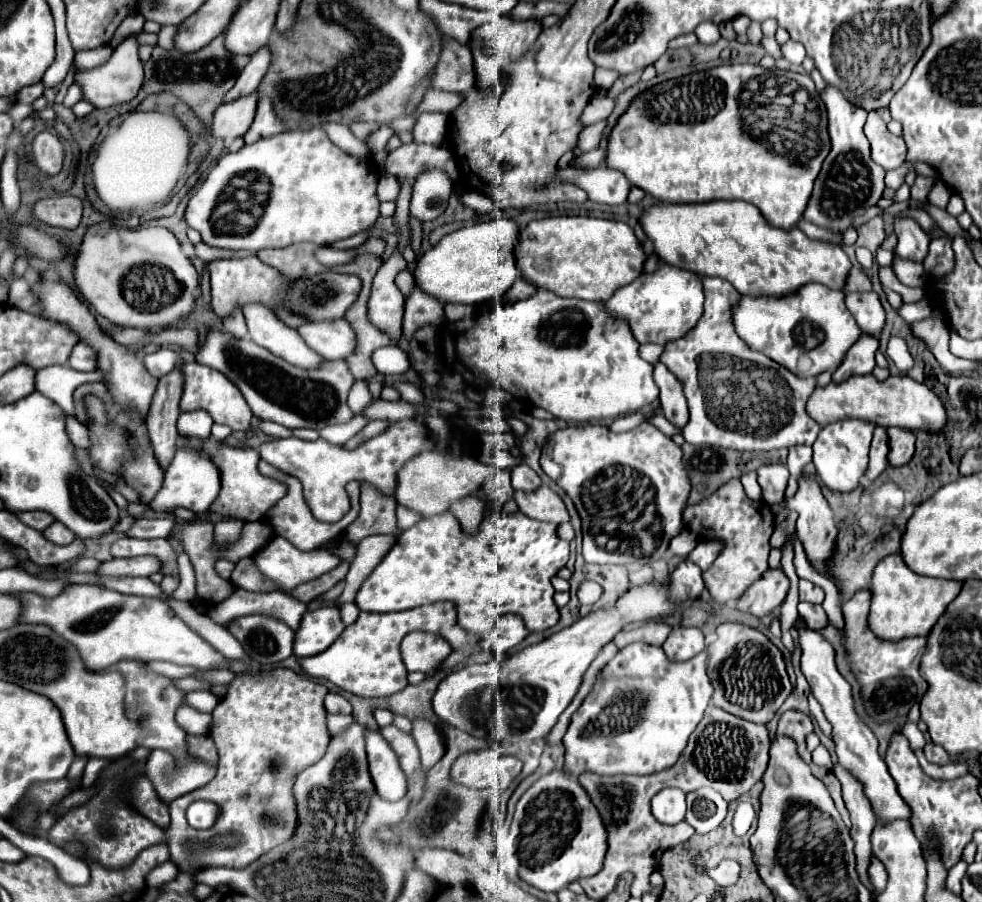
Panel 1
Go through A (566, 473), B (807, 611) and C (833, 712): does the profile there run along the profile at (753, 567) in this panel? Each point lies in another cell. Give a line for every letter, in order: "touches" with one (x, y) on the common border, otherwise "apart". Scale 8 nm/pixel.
A: touches (682, 517)
B: apart
C: apart

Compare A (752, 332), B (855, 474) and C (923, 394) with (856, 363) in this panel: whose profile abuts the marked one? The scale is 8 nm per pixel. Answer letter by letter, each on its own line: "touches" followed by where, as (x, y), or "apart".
A: touches (846, 353)
B: apart
C: touches (851, 376)

